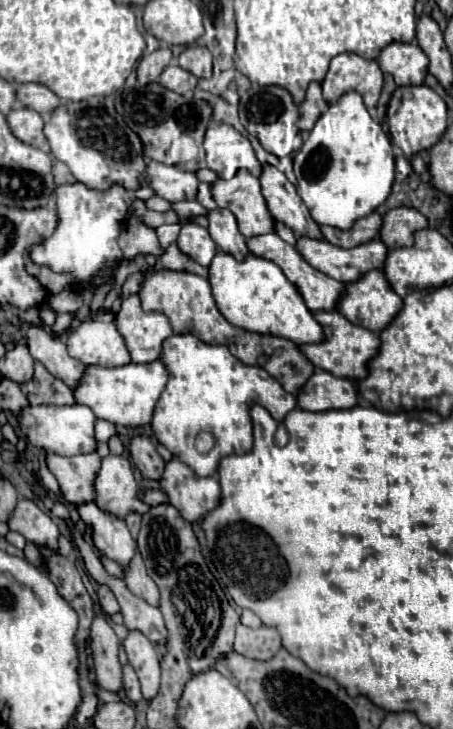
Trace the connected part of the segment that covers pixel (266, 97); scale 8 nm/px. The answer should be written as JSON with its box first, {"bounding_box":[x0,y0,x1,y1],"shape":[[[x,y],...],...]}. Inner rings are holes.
{"bounding_box":[239,86,303,158],"shape":[[[253,86],[249,92],[249,100],[245,104],[239,104],[239,118],[241,118],[241,124],[245,126],[245,130],[249,134],[253,134],[267,152],[271,152],[279,158],[289,156],[291,152],[297,152],[303,144],[301,132],[297,128],[299,108],[285,88]]]}

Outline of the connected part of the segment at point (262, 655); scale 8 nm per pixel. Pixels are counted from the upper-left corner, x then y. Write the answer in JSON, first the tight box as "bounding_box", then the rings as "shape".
{"bounding_box":[235,624,281,660],"shape":[[[239,624],[235,636],[235,650],[245,658],[269,660],[281,650],[281,638],[275,628],[261,626],[253,630]]]}

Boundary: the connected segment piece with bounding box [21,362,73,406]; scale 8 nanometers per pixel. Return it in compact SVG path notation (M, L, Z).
M35 362L35 374L29 382L21 384L21 392L29 404L73 404L73 390L47 372L41 362Z

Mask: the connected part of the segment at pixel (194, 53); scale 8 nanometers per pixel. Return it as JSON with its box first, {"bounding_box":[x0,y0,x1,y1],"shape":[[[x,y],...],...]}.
{"bounding_box":[177,46,211,78],"shape":[[[187,46],[177,58],[177,64],[197,78],[211,78],[211,52],[205,46]]]}

